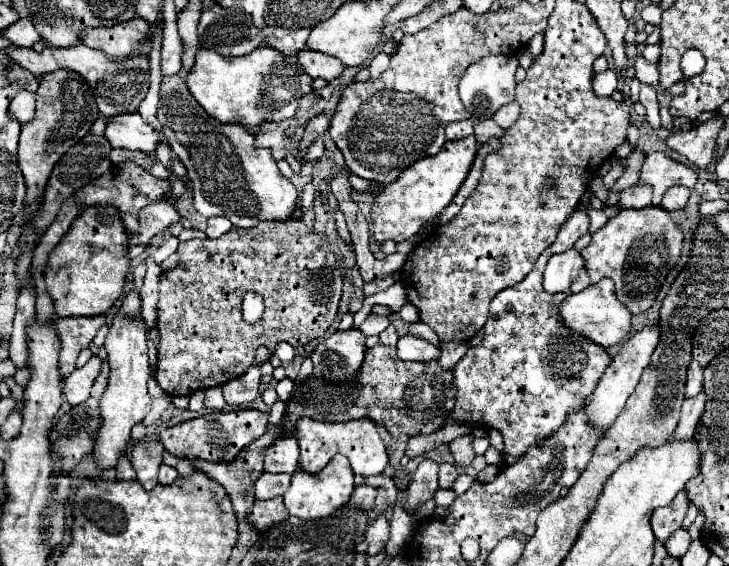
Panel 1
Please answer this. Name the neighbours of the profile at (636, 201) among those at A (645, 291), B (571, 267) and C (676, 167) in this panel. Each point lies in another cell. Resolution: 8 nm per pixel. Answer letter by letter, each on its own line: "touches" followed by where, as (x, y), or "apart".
A: touches (635, 208)
B: apart
C: touches (652, 189)

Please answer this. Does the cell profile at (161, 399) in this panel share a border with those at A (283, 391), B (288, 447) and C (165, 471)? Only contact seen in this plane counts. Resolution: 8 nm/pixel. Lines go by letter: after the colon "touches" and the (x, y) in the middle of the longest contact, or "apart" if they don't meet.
A: apart
B: apart
C: apart

